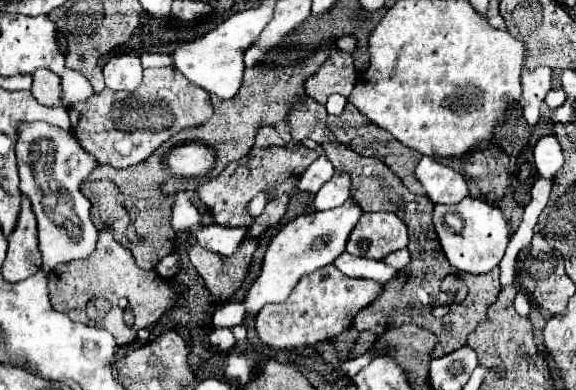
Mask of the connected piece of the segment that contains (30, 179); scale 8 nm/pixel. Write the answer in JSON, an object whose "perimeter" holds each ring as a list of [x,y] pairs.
{"perimeter":[[[32,122],[18,126],[16,158],[20,172],[20,192],[30,200],[38,220],[38,238],[44,272],[56,264],[82,260],[94,252],[96,226],[90,220],[90,200],[80,192],[80,184],[98,168],[96,158],[88,154],[76,138],[58,126]]]}

